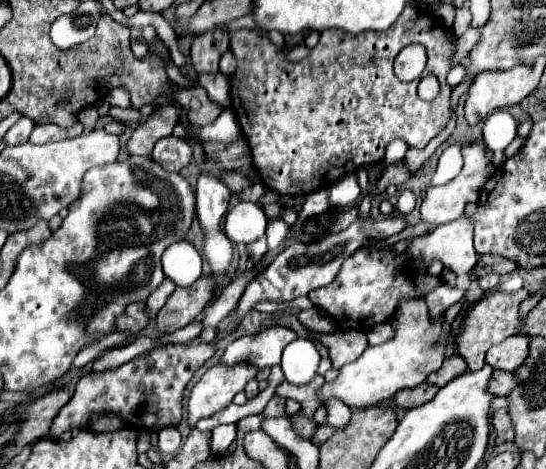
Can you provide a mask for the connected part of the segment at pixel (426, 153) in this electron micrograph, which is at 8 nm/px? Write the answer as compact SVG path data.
M452 114L452 118L450 118L450 122L448 122L448 130L444 128L426 148L422 148L422 150L414 150L414 148L410 148L408 152L406 152L406 158L404 158L404 162L408 164L408 168L410 170L418 170L432 154L434 154L434 150L454 132L454 126L456 126L456 114Z

